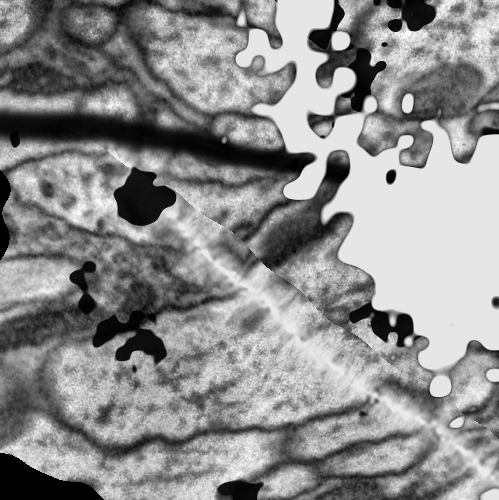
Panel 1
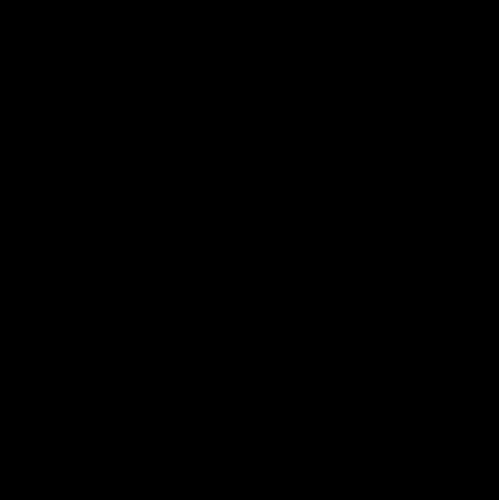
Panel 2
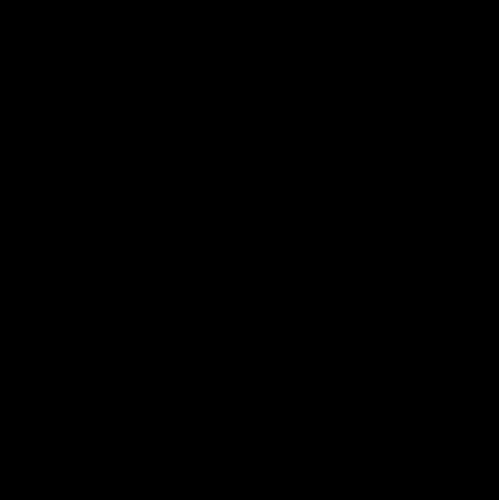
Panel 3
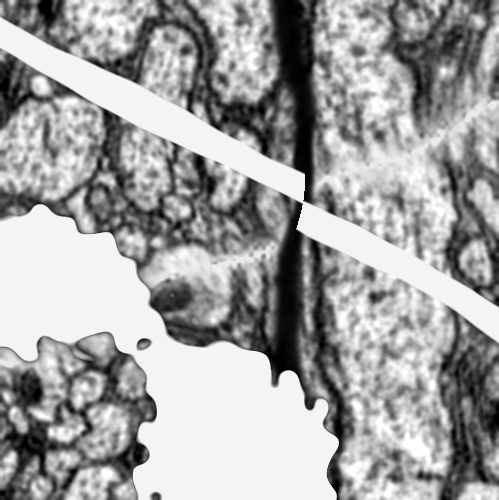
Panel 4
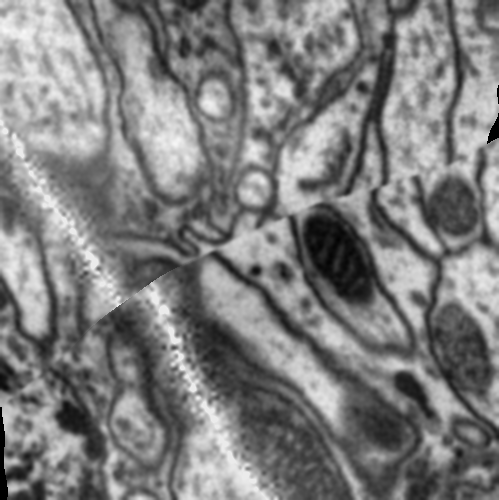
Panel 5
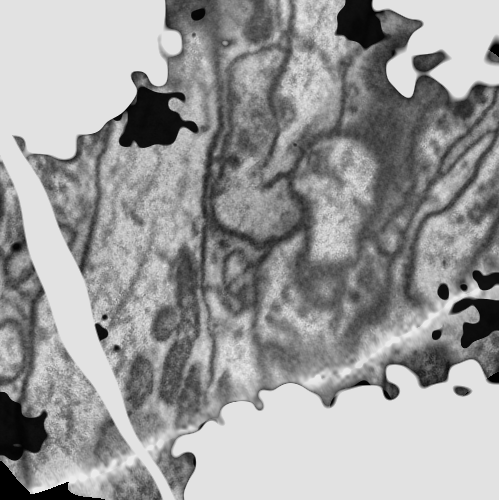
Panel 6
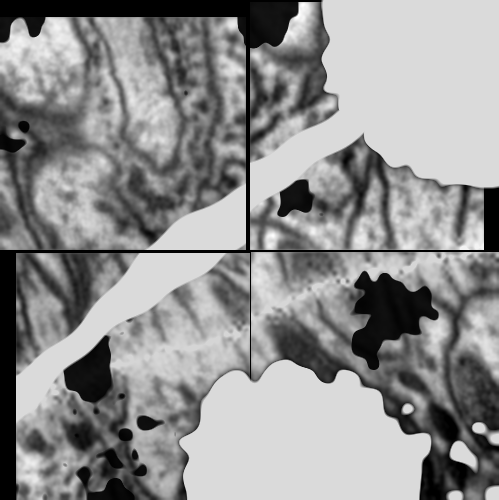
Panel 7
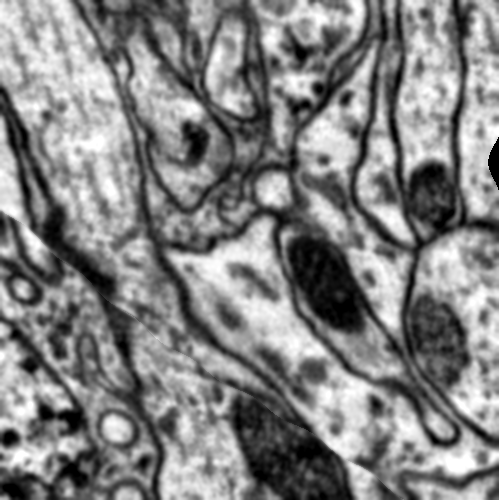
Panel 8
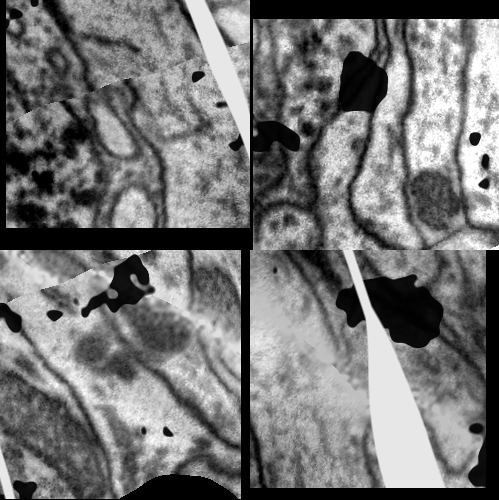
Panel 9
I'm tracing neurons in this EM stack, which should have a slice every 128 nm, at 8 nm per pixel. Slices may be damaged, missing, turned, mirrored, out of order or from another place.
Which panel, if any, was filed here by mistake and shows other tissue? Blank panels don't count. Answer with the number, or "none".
4

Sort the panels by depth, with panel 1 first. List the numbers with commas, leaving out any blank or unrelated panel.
1, 7, 5, 8, 9, 6

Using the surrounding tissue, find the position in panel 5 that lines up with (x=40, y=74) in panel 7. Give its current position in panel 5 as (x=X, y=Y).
(x=40, y=62)

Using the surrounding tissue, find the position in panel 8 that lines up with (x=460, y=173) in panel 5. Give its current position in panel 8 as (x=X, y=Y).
(x=438, y=181)

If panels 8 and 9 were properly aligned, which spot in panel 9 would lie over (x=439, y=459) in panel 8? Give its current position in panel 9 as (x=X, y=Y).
(x=229, y=460)

